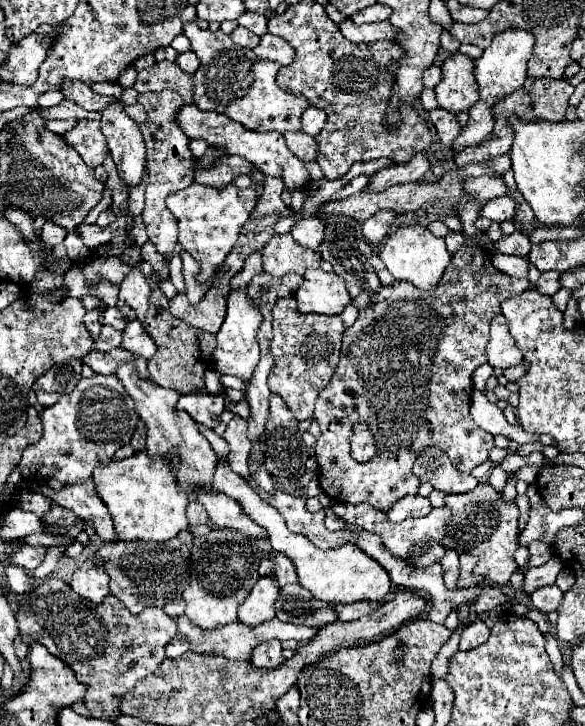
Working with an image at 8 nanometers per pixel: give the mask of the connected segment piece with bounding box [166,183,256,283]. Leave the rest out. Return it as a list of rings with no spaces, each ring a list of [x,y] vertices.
[[[192,183],[186,189],[166,199],[168,209],[176,215],[178,239],[184,251],[188,251],[202,267],[198,275],[202,283],[216,273],[216,267],[220,267],[226,255],[234,249],[238,235],[242,231],[242,225],[250,219],[250,211],[254,209],[254,203],[256,203],[256,191],[252,187],[238,189],[232,183],[224,189]]]

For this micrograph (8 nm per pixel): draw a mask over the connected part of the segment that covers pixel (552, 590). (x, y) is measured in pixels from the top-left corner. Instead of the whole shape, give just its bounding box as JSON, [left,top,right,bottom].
[530,585,562,613]

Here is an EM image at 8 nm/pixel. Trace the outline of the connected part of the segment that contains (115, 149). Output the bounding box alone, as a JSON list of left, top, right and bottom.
[102,101,146,185]

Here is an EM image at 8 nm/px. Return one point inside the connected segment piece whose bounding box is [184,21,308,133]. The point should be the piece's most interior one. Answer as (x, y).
(231, 80)

